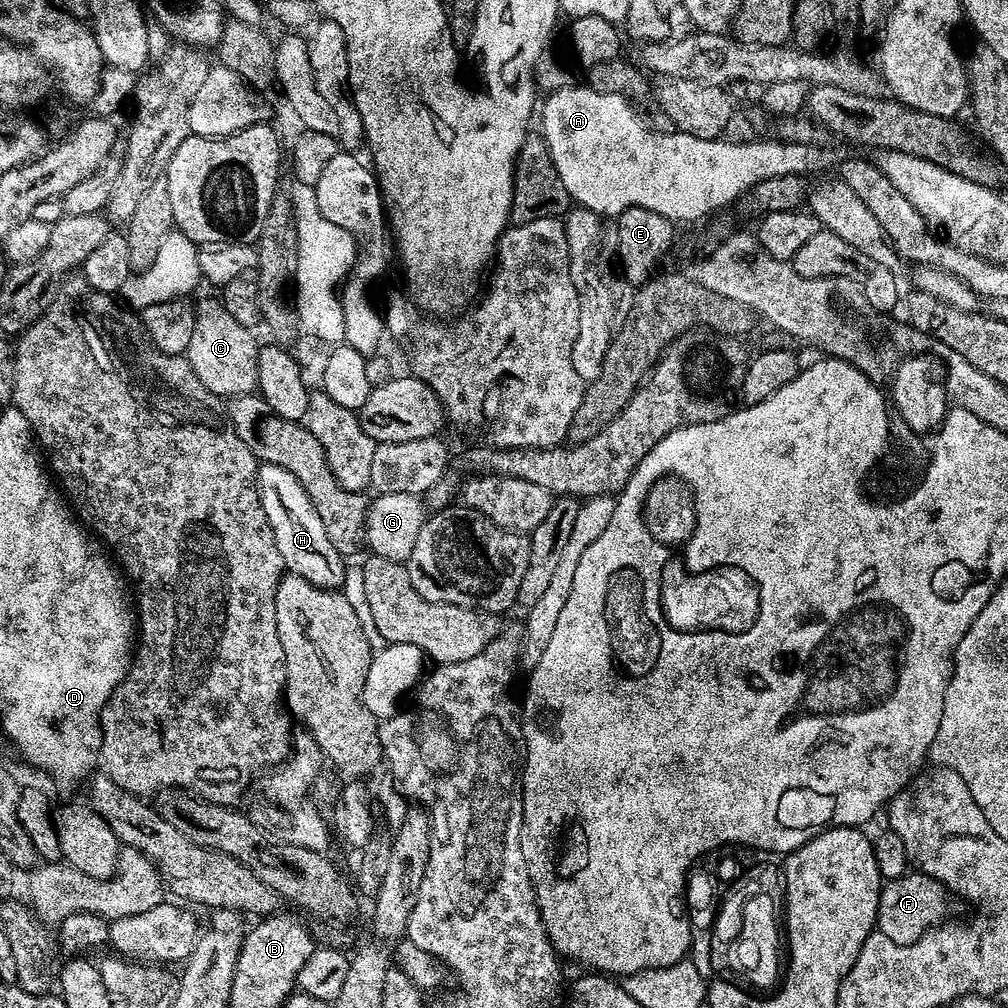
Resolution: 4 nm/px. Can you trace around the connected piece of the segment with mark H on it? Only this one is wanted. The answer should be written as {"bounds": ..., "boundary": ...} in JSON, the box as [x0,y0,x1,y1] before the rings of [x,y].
{"bounds":[256,464,345,589],"boundary":[[[260,464],[256,469],[256,489],[285,569],[319,588],[343,589],[345,557],[330,546],[330,538],[326,538],[326,530],[322,527],[322,518],[318,518],[318,510],[314,510],[310,498],[306,498],[302,482],[298,482],[290,470],[282,470],[282,466]]]}

